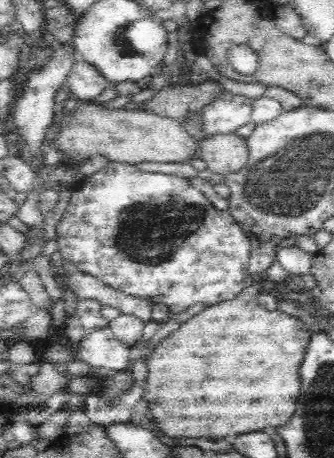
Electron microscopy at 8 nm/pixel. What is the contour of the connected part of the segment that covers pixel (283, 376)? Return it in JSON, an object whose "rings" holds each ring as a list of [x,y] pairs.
{"rings":[[[243,300],[243,314],[253,314],[253,318],[251,318],[251,320],[235,320],[235,318],[233,318],[233,316],[229,316],[229,314],[225,314],[225,310],[227,310],[227,308],[217,308],[217,310],[219,310],[219,312],[217,312],[217,310],[215,310],[215,316],[213,316],[213,314],[211,314],[211,308],[213,308],[213,306],[211,306],[211,307],[210,307],[210,308],[209,308],[209,309],[208,309],[208,310],[207,310],[207,311],[205,311],[205,312],[201,312],[201,314],[198,314],[198,315],[197,315],[197,316],[195,316],[195,318],[191,318],[191,320],[189,320],[189,322],[187,322],[187,324],[183,324],[183,326],[181,326],[181,328],[179,328],[179,330],[177,330],[177,332],[173,332],[173,334],[171,334],[171,336],[169,336],[169,338],[167,338],[167,340],[163,340],[163,342],[162,342],[162,343],[161,343],[161,344],[160,344],[160,345],[159,345],[159,346],[157,346],[157,350],[155,350],[155,352],[153,352],[153,354],[151,354],[151,358],[149,358],[149,360],[150,360],[150,362],[149,362],[149,368],[151,368],[151,370],[150,370],[150,372],[151,372],[151,374],[149,374],[149,378],[148,378],[148,379],[147,379],[147,381],[146,381],[146,382],[149,382],[149,386],[145,386],[145,383],[142,383],[142,385],[143,385],[143,384],[144,384],[144,388],[149,388],[149,390],[147,390],[147,394],[145,394],[145,398],[147,398],[147,400],[149,400],[149,404],[151,404],[151,412],[153,412],[153,414],[155,414],[155,418],[157,418],[157,422],[159,422],[159,426],[161,426],[161,428],[163,428],[163,430],[165,430],[165,432],[167,432],[167,434],[169,434],[169,436],[205,436],[205,434],[211,434],[211,436],[223,436],[223,434],[243,434],[243,432],[253,432],[253,430],[263,430],[263,428],[267,428],[267,426],[275,426],[275,428],[277,428],[277,426],[285,426],[285,424],[287,424],[287,422],[289,422],[289,418],[291,418],[291,414],[293,414],[293,410],[295,410],[295,402],[297,402],[297,396],[299,396],[299,392],[301,392],[301,364],[303,364],[303,360],[305,360],[305,354],[307,354],[307,350],[309,350],[309,342],[310,342],[310,336],[311,336],[311,333],[312,333],[312,332],[313,332],[313,330],[314,330],[314,328],[311,328],[311,326],[307,326],[307,325],[304,325],[304,323],[303,323],[303,322],[301,322],[301,321],[300,321],[300,320],[299,320],[299,319],[297,319],[297,320],[295,320],[295,318],[296,318],[296,317],[293,317],[293,316],[290,316],[290,315],[289,315],[289,314],[287,314],[287,313],[285,313],[285,314],[283,314],[283,312],[281,312],[281,310],[265,310],[265,308],[262,308],[262,307],[261,307],[261,306],[259,306],[259,304],[258,304],[258,303],[257,303],[257,302],[253,302],[253,303],[251,303],[251,302],[245,302],[245,300]]]}

